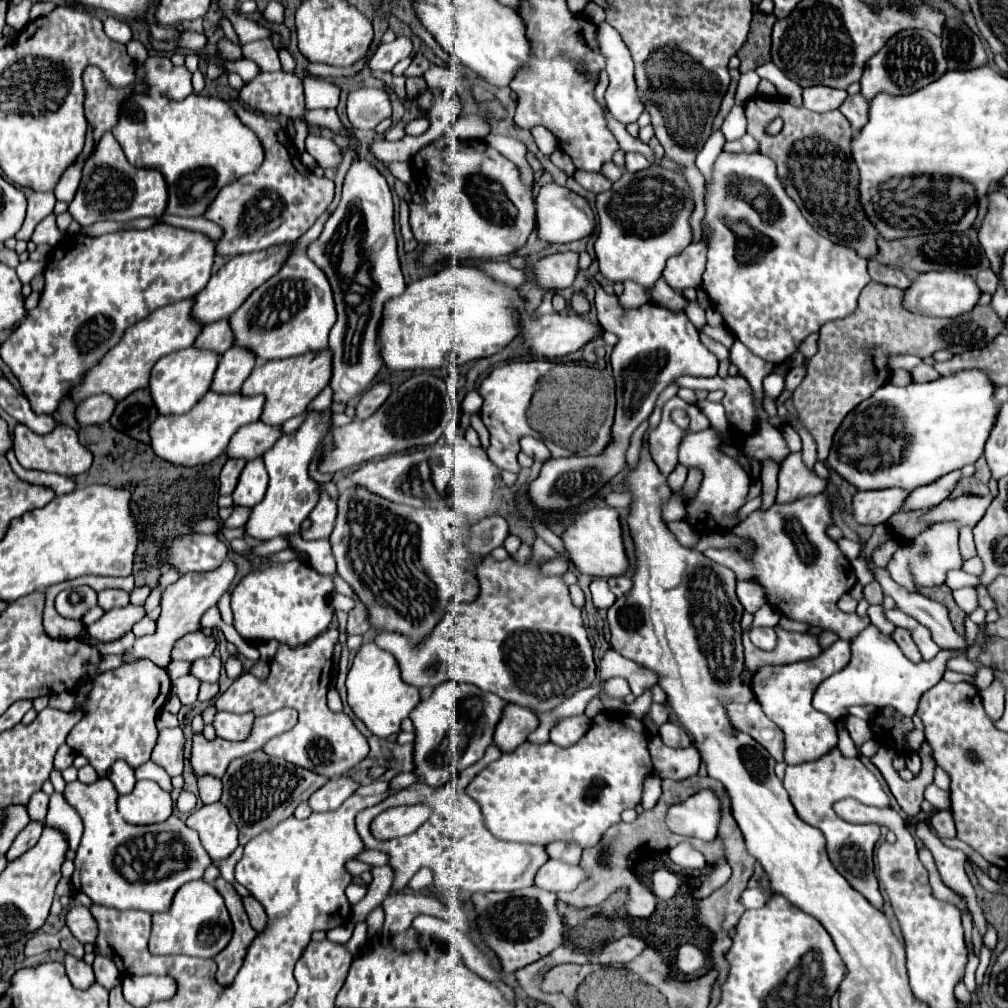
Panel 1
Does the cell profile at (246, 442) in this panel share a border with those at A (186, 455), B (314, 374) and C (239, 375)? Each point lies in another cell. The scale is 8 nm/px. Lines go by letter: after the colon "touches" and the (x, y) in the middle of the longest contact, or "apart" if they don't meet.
A: touches (237, 431)
B: touches (269, 423)
C: apart

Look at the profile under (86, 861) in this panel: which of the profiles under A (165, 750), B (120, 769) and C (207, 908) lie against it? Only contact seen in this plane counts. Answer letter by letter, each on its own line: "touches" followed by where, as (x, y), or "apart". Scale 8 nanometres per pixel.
A: apart
B: touches (113, 784)
C: touches (174, 895)

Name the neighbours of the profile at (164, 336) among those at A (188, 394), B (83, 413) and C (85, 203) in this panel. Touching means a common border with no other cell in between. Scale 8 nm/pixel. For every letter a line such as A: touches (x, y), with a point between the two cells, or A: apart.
A: touches (162, 357)
B: touches (99, 393)
C: apart

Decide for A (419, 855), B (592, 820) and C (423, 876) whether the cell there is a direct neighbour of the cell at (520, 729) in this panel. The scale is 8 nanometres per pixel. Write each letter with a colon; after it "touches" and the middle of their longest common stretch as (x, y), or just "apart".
A: touches (497, 746)
B: touches (514, 748)
C: apart

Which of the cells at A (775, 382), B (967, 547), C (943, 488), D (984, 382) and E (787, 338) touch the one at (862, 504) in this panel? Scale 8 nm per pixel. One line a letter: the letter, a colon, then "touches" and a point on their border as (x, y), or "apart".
A: apart
B: apart
C: touches (906, 500)
D: touches (885, 488)
E: apart

